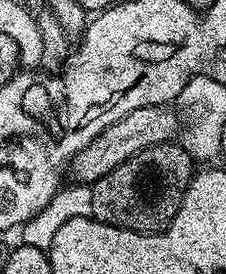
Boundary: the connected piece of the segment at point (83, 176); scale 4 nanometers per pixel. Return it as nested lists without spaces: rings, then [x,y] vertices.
[[[157,106],[130,110],[130,114],[126,114],[126,118],[118,118],[118,122],[106,126],[106,130],[102,130],[102,134],[95,136],[82,150],[78,150],[76,156],[72,157],[70,169],[72,168],[73,177],[71,179],[91,186],[96,183],[98,178],[110,174],[110,170],[114,170],[114,166],[122,166],[122,162],[126,162],[126,158],[146,150],[152,144],[169,143],[178,132],[177,113],[175,111],[172,113],[170,109],[171,107],[168,106]]]

